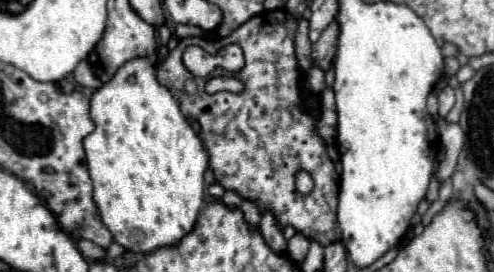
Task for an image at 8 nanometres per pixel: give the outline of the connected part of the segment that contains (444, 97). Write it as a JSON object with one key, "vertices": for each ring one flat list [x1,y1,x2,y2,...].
{"vertices":[[444,87,438,95,438,103,440,103,440,109,438,109,438,115,440,117,446,117,448,111,454,107,454,89,452,87]]}

